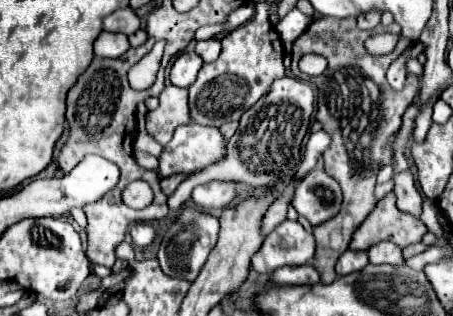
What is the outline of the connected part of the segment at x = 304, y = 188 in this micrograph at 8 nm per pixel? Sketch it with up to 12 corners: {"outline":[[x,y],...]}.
{"outline":[[321,168],[295,190],[293,206],[313,226],[341,208],[339,182]]}

